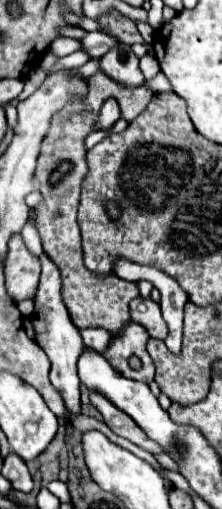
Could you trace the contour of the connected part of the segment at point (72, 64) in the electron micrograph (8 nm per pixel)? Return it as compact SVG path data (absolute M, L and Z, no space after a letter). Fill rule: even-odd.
M79 49L76 52L61 58L51 69L46 72L46 75L51 75L59 69L73 69L84 65L89 60L89 55L84 50Z

